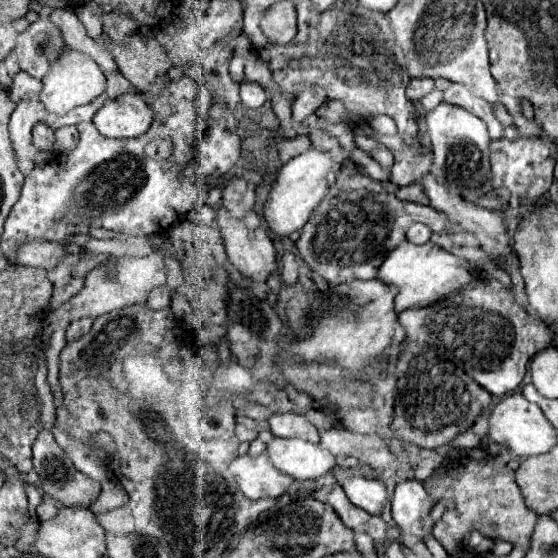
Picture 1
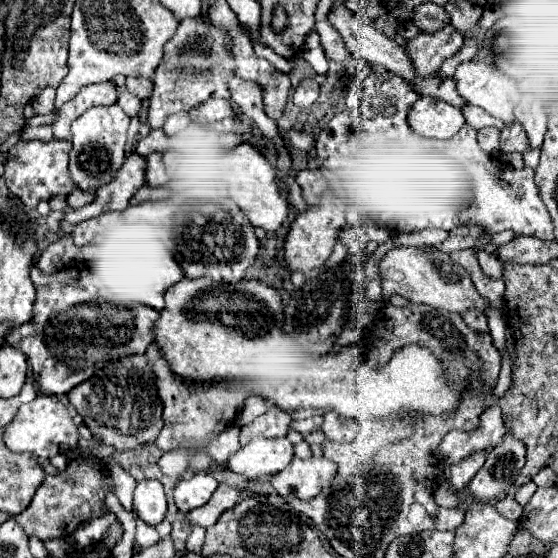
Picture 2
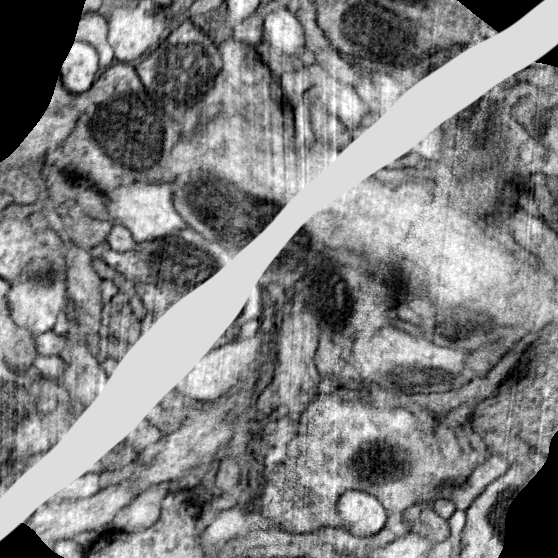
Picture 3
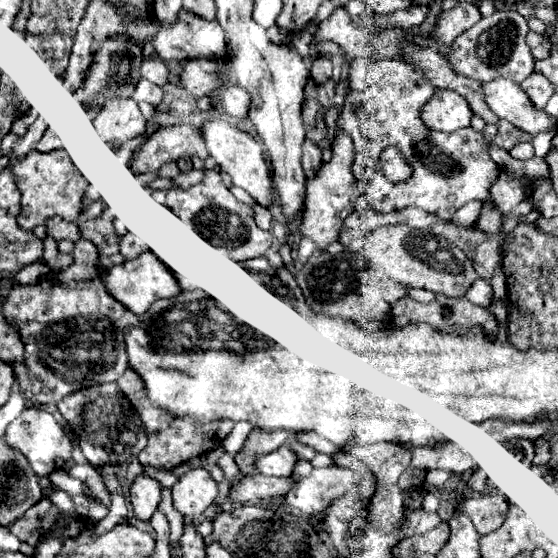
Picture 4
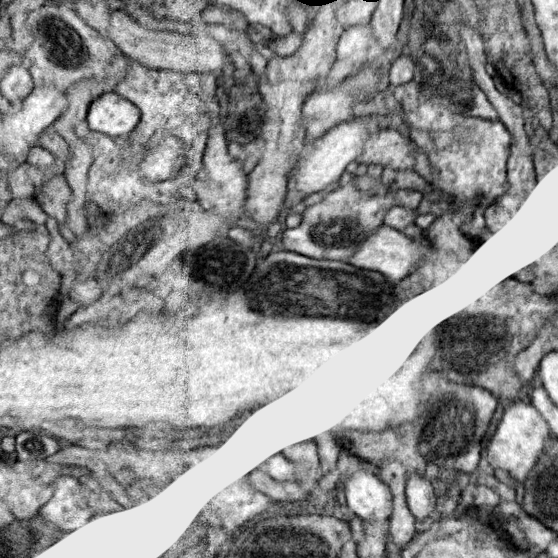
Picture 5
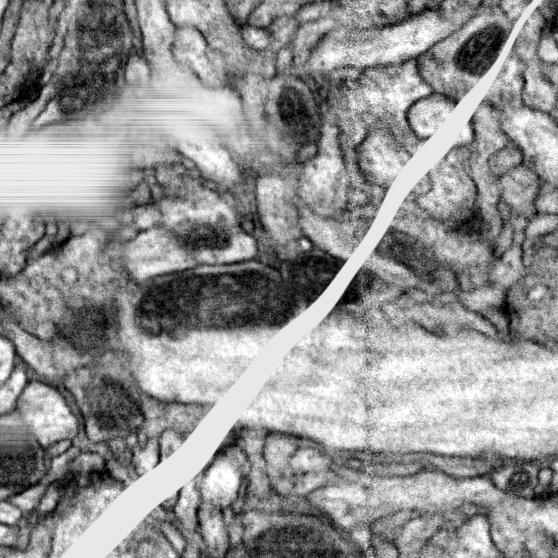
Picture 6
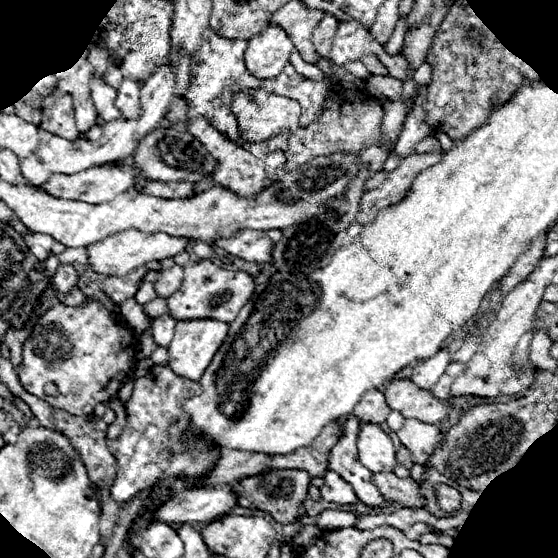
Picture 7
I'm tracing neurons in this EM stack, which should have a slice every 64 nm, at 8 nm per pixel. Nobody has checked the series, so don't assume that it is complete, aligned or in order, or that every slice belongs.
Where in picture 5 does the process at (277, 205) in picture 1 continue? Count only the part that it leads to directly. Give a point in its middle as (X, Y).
(322, 165)

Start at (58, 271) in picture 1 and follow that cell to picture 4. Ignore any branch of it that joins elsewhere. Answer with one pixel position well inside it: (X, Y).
(489, 221)

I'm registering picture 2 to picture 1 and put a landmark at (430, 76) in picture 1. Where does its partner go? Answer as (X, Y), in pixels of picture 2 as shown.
(127, 76)

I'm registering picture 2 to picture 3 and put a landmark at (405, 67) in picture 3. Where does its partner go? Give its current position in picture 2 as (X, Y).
(313, 517)

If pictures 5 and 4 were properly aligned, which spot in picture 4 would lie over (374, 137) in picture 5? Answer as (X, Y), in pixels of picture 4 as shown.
(186, 133)

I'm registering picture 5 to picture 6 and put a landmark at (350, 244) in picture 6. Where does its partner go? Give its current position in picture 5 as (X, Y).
(191, 232)

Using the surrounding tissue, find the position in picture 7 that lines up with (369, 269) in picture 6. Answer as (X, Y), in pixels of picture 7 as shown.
(323, 205)

